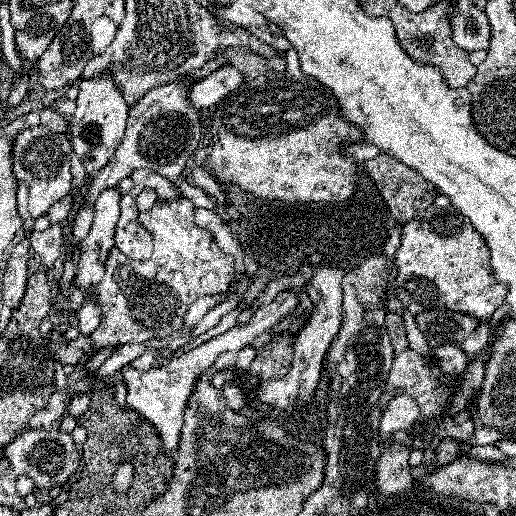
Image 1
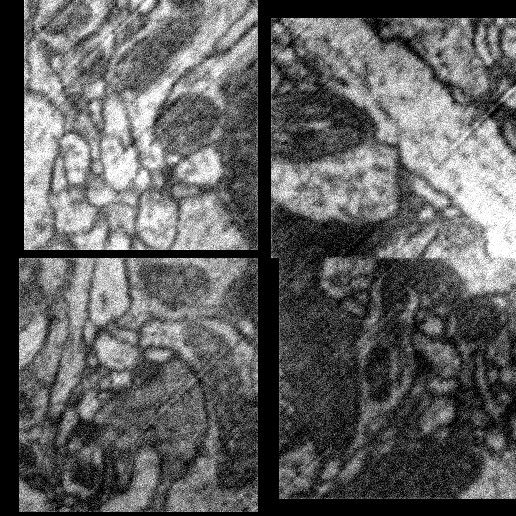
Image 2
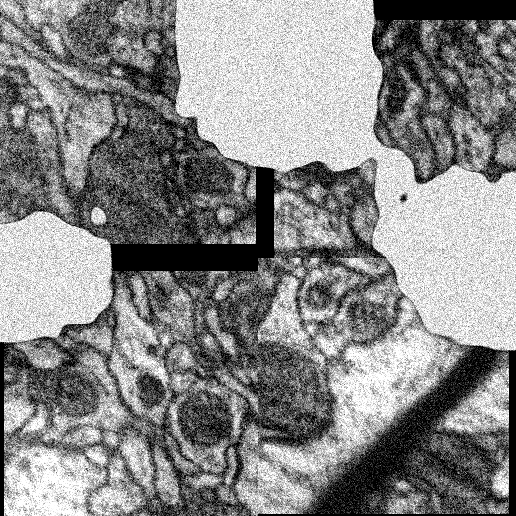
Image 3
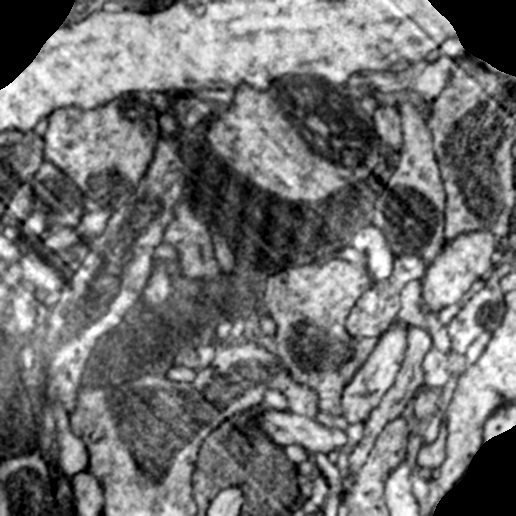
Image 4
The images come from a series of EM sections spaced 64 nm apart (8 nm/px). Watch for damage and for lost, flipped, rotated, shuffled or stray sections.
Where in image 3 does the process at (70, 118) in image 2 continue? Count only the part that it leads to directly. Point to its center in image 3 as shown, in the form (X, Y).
(178, 381)

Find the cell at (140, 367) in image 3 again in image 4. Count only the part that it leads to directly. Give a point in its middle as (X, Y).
(466, 258)

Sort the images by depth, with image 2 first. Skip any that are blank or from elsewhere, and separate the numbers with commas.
2, 4, 1, 3

